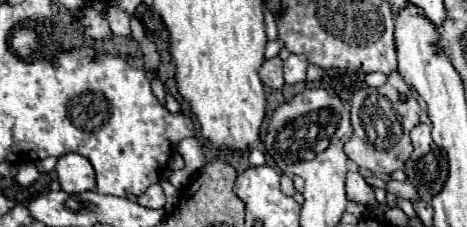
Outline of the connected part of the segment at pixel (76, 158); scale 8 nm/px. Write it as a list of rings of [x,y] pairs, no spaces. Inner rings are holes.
[[[67,153],[67,155],[59,157],[55,171],[57,171],[61,187],[67,193],[83,193],[83,191],[95,189],[93,165],[77,153]]]

